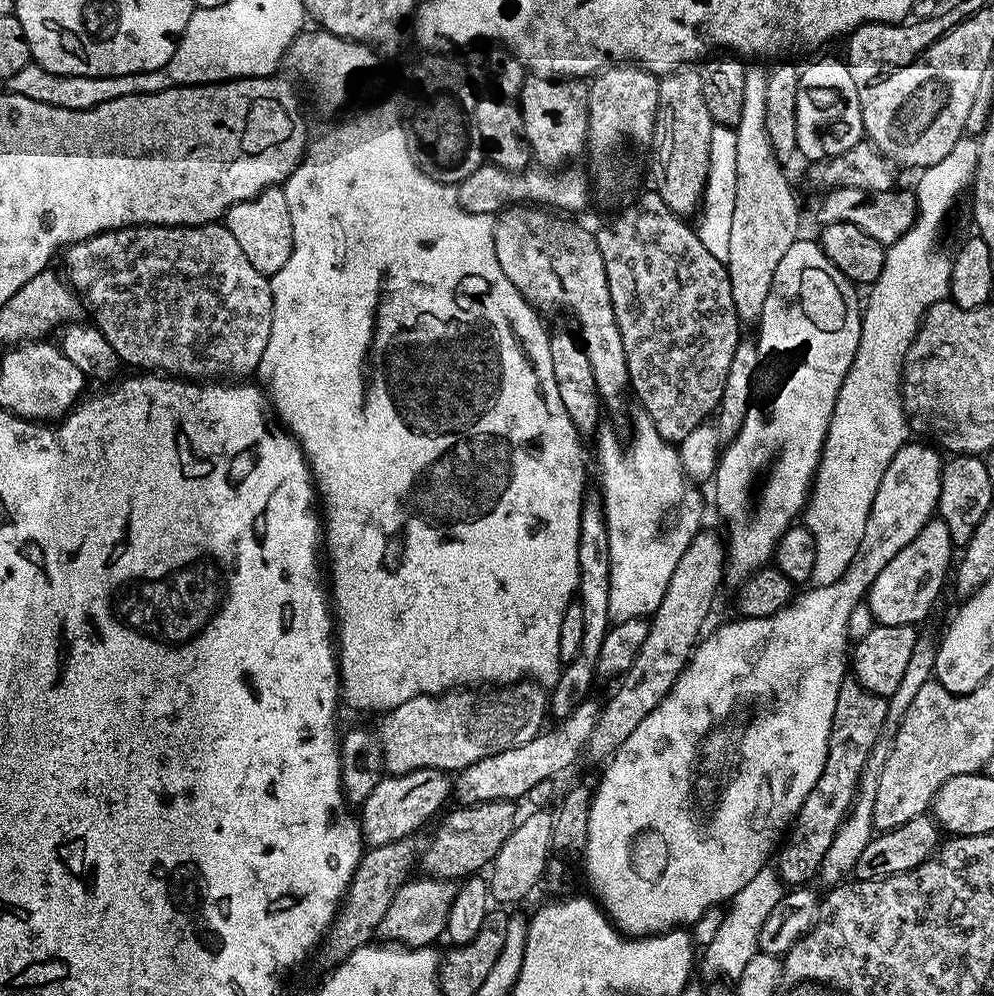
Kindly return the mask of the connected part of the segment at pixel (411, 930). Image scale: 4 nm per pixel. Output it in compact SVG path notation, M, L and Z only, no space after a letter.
M432 876L416 879L410 878L398 890L398 894L394 894L394 902L390 902L380 923L378 936L381 941L406 948L426 948L435 945L435 940L445 935L450 906L454 906L457 881L435 880Z

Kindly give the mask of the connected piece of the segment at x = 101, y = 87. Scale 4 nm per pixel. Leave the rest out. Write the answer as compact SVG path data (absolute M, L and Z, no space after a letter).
M30 62L18 70L6 82L7 91L18 94L22 98L34 98L34 102L46 102L50 106L82 110L96 108L102 102L110 102L114 98L134 96L141 92L158 92L162 88L171 88L172 70L162 68L158 72L133 72L130 76L59 76L50 74L50 70L42 70L35 62Z

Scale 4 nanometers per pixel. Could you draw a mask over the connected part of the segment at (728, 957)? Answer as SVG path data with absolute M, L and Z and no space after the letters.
M766 866L751 879L750 883L732 896L726 914L717 926L702 960L702 970L708 976L720 974L735 980L740 976L743 967L751 958L759 953L759 934L764 926L764 921L774 906L784 895L784 884L775 871Z

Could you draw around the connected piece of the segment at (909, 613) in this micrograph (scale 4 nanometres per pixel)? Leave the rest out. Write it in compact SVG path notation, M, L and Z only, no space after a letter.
M933 518L890 562L886 562L886 567L878 578L868 587L866 606L872 612L873 621L876 624L886 626L906 626L907 624L919 625L919 620L924 620L928 616L928 611L932 608L932 603L940 596L940 591L944 588L944 579L949 579L950 569L954 564L954 545L950 538L950 530L946 522L939 518Z

